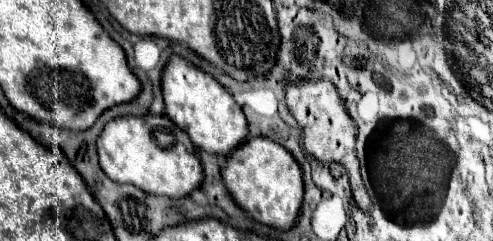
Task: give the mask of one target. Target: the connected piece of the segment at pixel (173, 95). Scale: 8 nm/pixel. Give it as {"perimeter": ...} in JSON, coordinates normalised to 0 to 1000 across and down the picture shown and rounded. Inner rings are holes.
{"perimeter":[[[349,232],[329,307],[329,390],[337,432],[337,481],[373,548],[385,556],[385,581],[398,614],[430,639],[462,647],[479,622],[503,564],[499,481],[471,407],[471,390],[422,299],[377,257],[365,232]]]}

